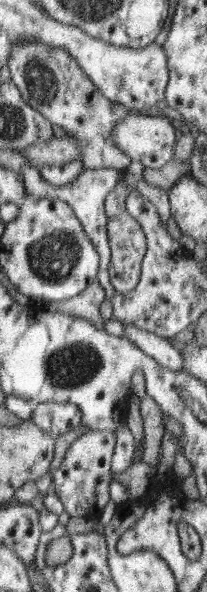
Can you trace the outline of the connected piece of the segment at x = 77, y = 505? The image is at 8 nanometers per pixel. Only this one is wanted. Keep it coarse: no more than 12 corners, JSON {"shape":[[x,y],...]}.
{"shape":[[113,431],[75,439],[53,472],[69,516],[100,520],[109,502]]}

